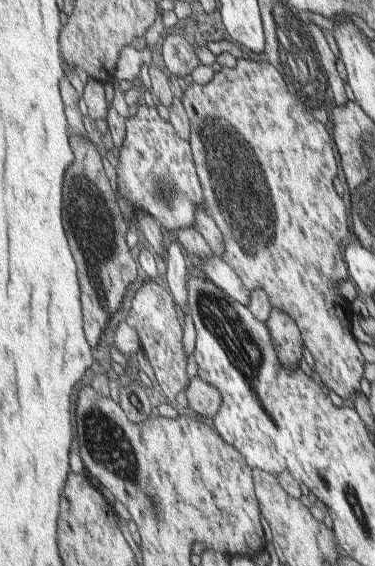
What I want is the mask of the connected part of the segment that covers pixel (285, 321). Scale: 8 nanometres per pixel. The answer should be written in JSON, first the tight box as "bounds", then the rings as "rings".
{"bounds":[264,307,303,368],"rings":[[[271,307],[268,320],[264,322],[272,336],[274,350],[278,354],[278,360],[284,364],[284,368],[298,368],[300,362],[303,340],[296,322],[284,312]]]}

